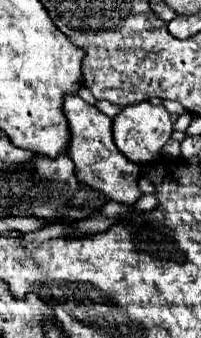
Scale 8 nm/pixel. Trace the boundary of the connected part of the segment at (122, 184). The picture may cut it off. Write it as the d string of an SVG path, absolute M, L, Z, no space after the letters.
M66 97L64 99L64 115L70 125L70 145L68 157L76 165L76 177L80 183L94 187L96 191L104 193L108 199L118 201L122 205L132 207L140 197L142 191L138 187L140 167L128 161L112 141L112 119L100 113L96 107L90 107L82 97Z

